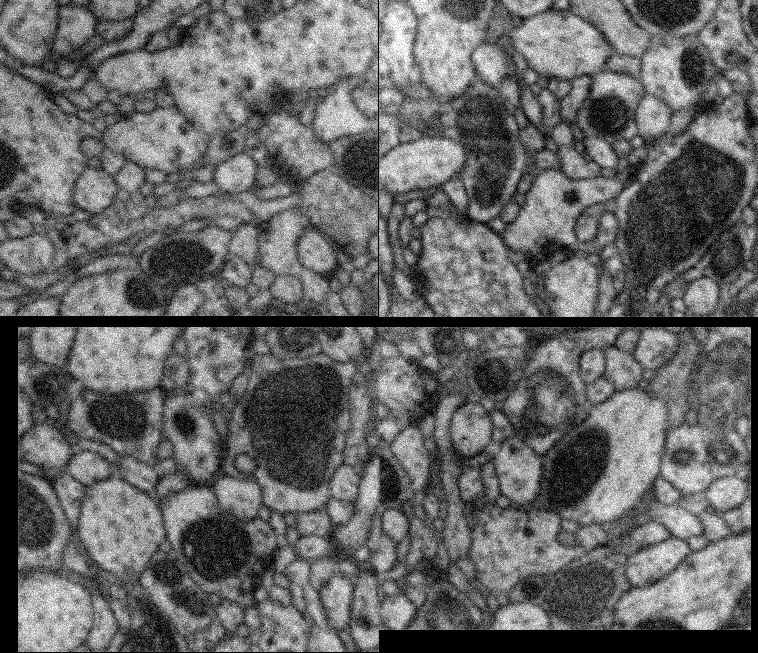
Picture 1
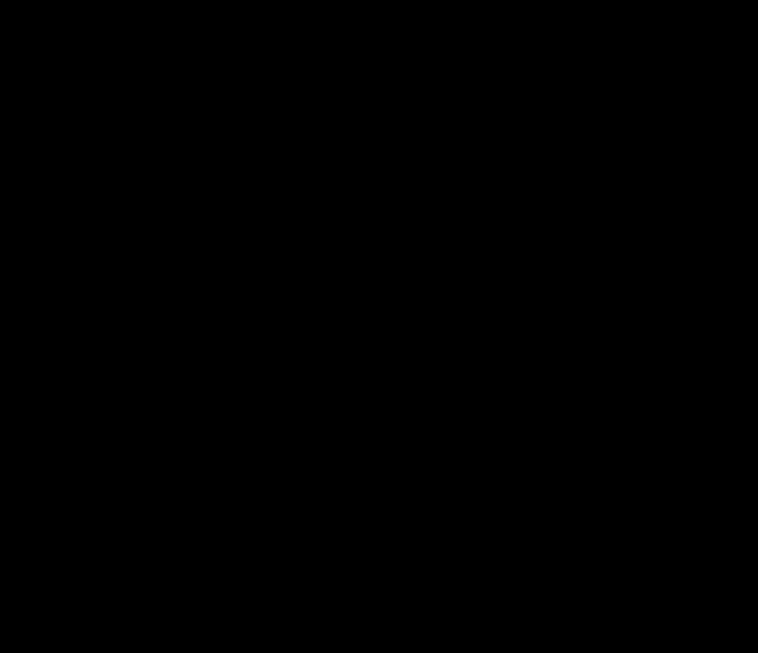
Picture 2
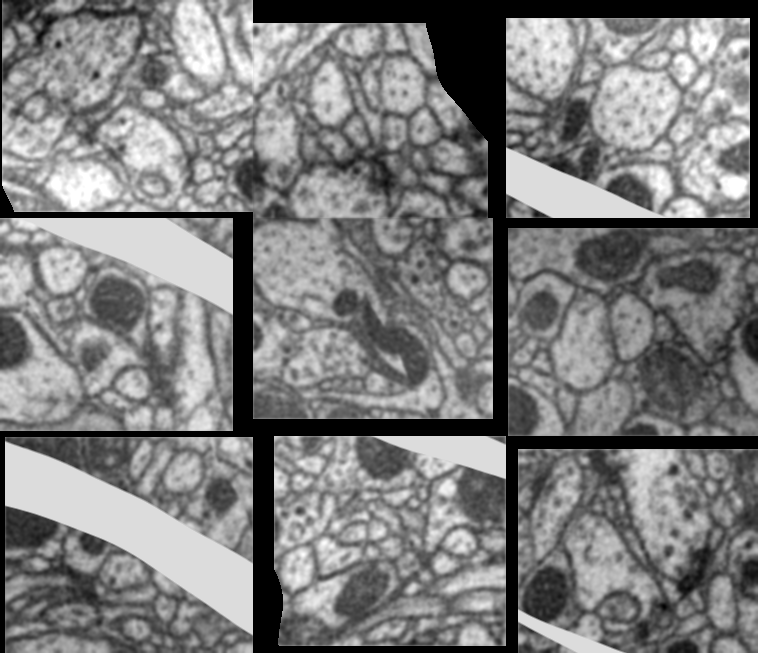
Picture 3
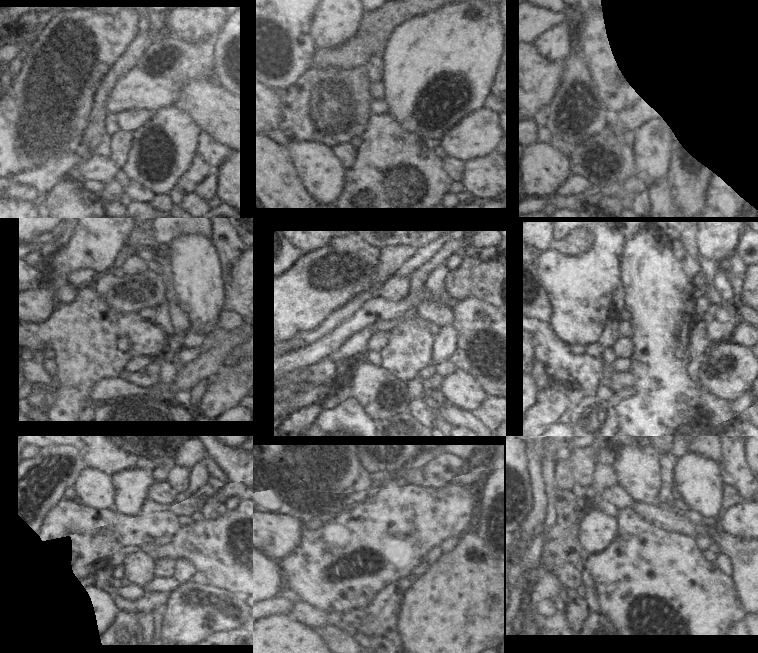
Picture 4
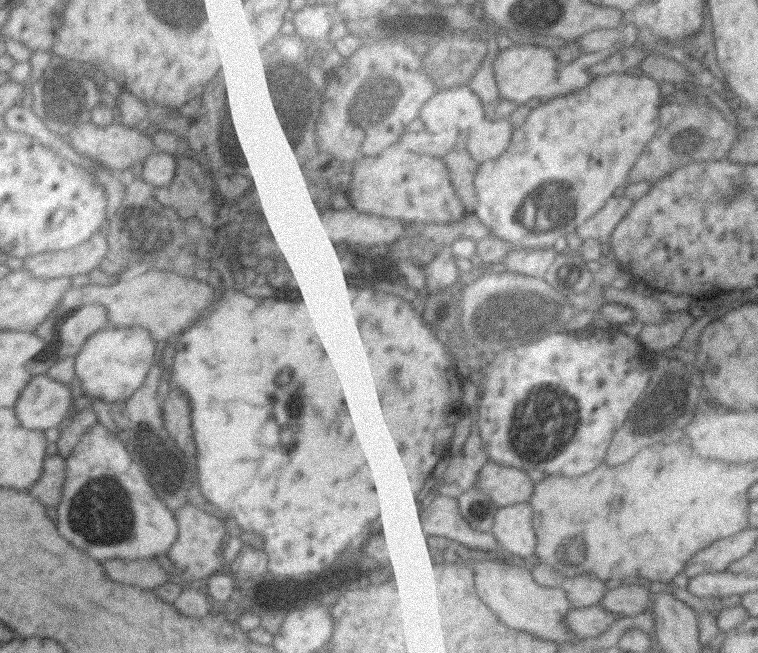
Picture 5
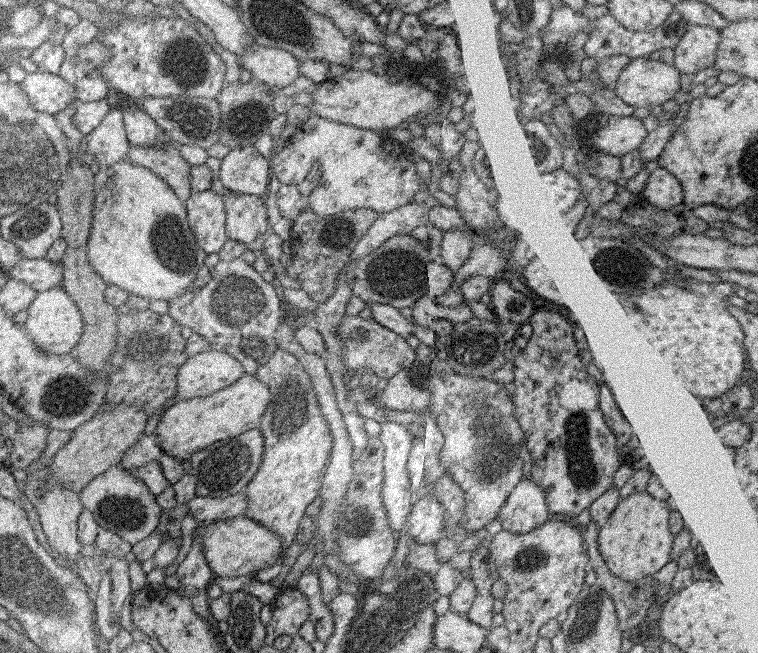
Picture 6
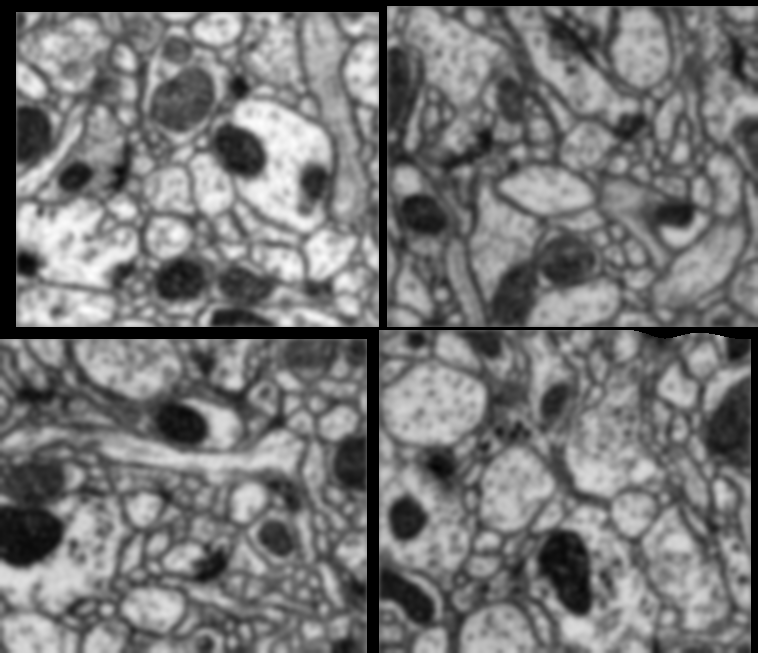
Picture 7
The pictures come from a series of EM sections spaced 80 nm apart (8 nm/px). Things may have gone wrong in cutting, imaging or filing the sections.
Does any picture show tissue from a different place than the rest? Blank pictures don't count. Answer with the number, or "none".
5

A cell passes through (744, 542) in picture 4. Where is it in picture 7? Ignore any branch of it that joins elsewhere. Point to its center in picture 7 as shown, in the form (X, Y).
(33, 640)

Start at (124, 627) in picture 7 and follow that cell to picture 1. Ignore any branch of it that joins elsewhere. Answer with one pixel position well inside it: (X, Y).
(75, 25)

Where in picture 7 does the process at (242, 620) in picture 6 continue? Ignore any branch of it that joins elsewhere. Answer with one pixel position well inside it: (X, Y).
(505, 98)

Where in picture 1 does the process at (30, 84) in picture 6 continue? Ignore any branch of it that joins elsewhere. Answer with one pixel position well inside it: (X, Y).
(653, 348)

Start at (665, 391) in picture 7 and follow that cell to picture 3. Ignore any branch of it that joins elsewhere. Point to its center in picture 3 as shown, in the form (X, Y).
(332, 557)

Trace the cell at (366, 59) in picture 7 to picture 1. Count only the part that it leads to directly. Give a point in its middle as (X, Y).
(648, 564)

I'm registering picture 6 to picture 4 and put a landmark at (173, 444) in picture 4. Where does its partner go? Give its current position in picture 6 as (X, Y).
(409, 581)

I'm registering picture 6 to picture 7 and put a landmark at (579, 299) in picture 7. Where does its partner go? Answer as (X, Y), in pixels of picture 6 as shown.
(215, 423)

